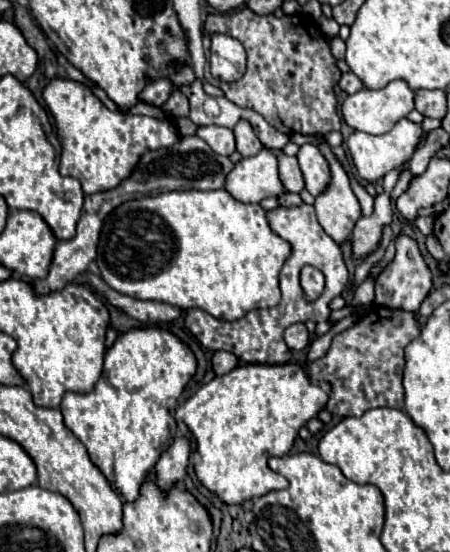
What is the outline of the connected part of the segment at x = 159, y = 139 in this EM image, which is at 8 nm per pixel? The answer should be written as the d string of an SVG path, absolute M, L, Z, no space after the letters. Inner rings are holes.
M54 77L44 89L42 97L56 121L58 137L62 141L60 173L80 181L84 195L100 193L118 187L138 165L146 151L172 147L178 139L178 127L172 117L122 115L108 111L102 101L80 81Z

